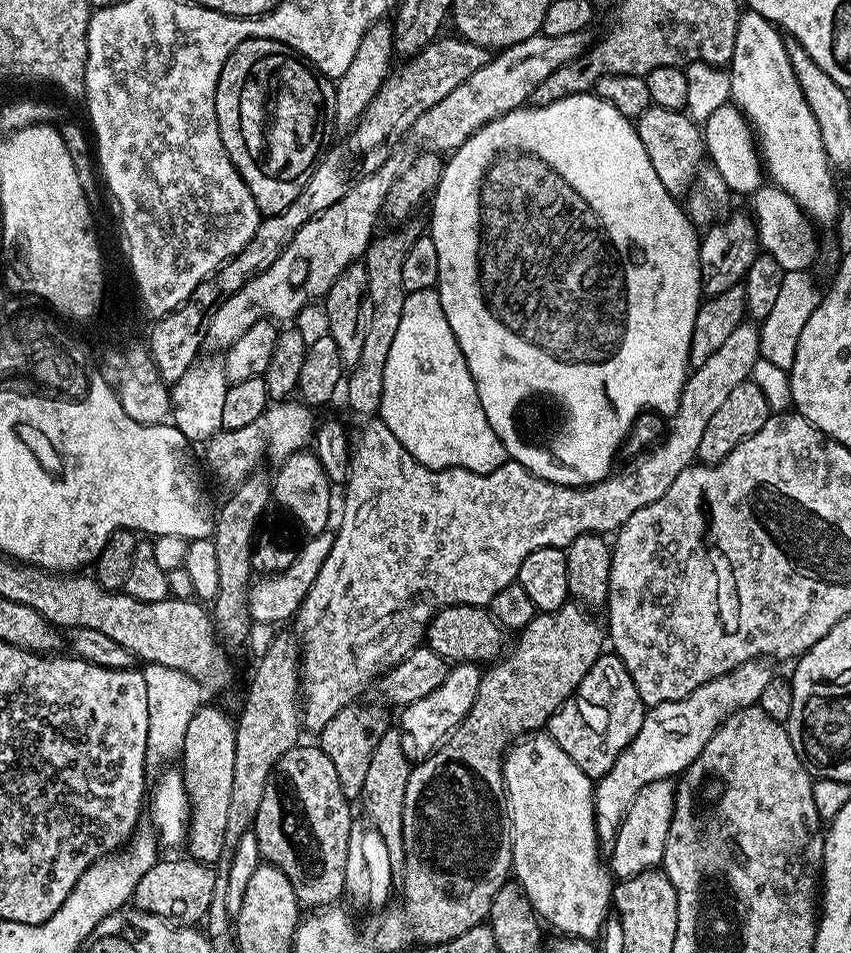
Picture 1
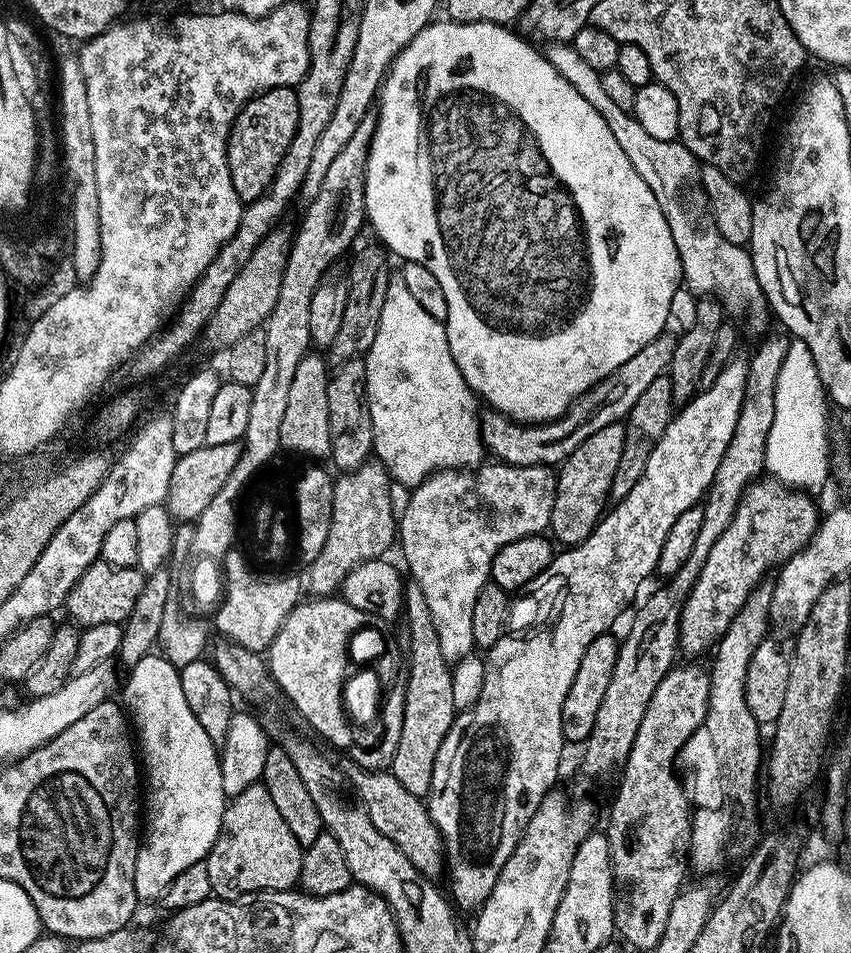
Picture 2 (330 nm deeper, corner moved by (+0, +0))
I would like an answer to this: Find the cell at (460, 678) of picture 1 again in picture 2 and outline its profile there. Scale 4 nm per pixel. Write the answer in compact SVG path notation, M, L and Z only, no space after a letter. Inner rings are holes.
M485 462L471 470L462 468L448 468L445 472L435 472L433 476L427 476L421 484L411 489L408 505L401 511L398 516L398 548L404 551L404 560L408 563L408 568L412 571L411 579L419 584L422 594L426 594L426 606L430 606L430 614L434 618L434 630L438 630L438 642L442 642L442 654L449 662L461 660L464 656L471 656L474 652L474 598L478 598L478 590L489 583L492 563L502 550L510 542L518 538L535 536L543 533L552 523L552 511L554 510L554 498L556 497L556 477L557 473L551 467L534 465L532 467L513 467L511 464L503 462Z

